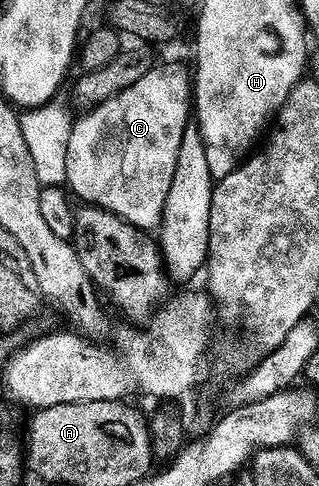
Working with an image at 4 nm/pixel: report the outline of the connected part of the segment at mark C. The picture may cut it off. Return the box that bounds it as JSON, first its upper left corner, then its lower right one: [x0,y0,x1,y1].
[67,64,191,230]

